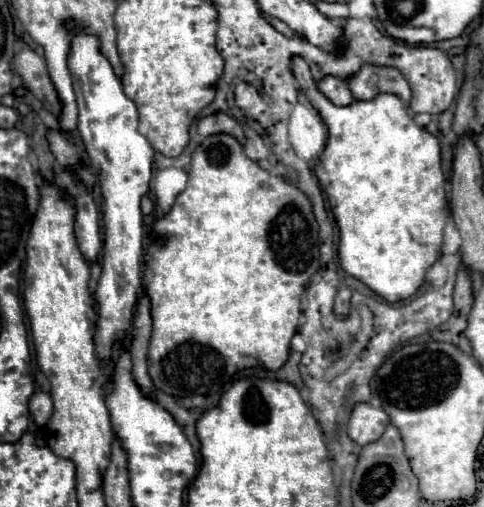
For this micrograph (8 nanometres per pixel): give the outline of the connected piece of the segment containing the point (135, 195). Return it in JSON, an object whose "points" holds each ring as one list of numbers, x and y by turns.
{"points":[[76,22,68,24,74,34,70,70,74,76,74,90,78,98,78,132,92,168,98,172,102,198,104,198,104,264,102,276,96,286,98,298,98,328,96,328,96,350,100,360,110,362,110,350,114,340,122,340,130,328,132,308,136,304,136,292,140,280,140,256,142,256,142,212,140,198,148,194,152,176,154,148,138,132,138,112,130,98,122,90,120,78,114,74,110,62,100,52,98,38,84,34]]}

